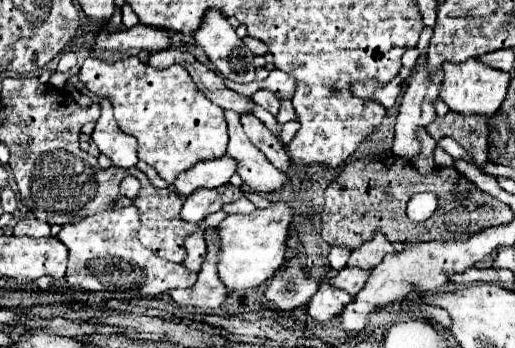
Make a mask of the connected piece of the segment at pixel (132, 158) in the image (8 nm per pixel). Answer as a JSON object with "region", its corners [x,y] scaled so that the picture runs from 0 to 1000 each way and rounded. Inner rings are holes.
{"region":[[[206,284],[194,290],[194,307],[198,330],[186,348],[186,371],[179,382],[183,411],[190,417],[194,440],[217,463],[217,480],[237,480],[237,486],[264,480],[268,468],[264,399],[229,371],[229,353],[221,348],[217,330],[217,307],[214,296],[206,296]]]}

